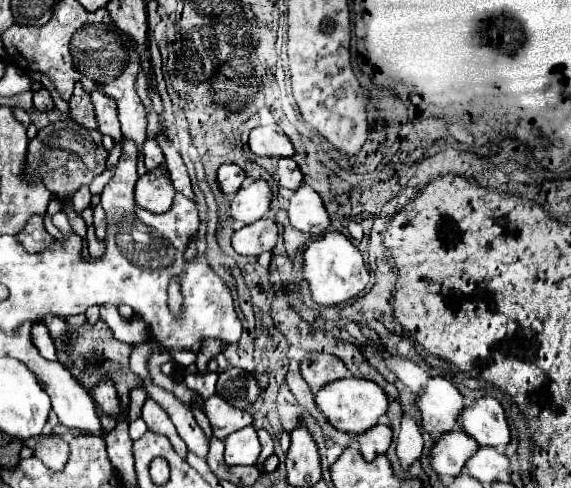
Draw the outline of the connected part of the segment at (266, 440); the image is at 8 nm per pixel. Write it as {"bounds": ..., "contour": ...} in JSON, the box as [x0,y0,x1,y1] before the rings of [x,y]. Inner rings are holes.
{"bounds":[258,428,274,468],"contour":[[[260,428],[258,430],[258,438],[260,438],[260,444],[262,444],[262,454],[260,454],[260,458],[258,458],[258,466],[262,468],[262,462],[272,454],[272,448],[274,448],[274,442],[272,442],[272,436],[264,430],[264,428]]]}

